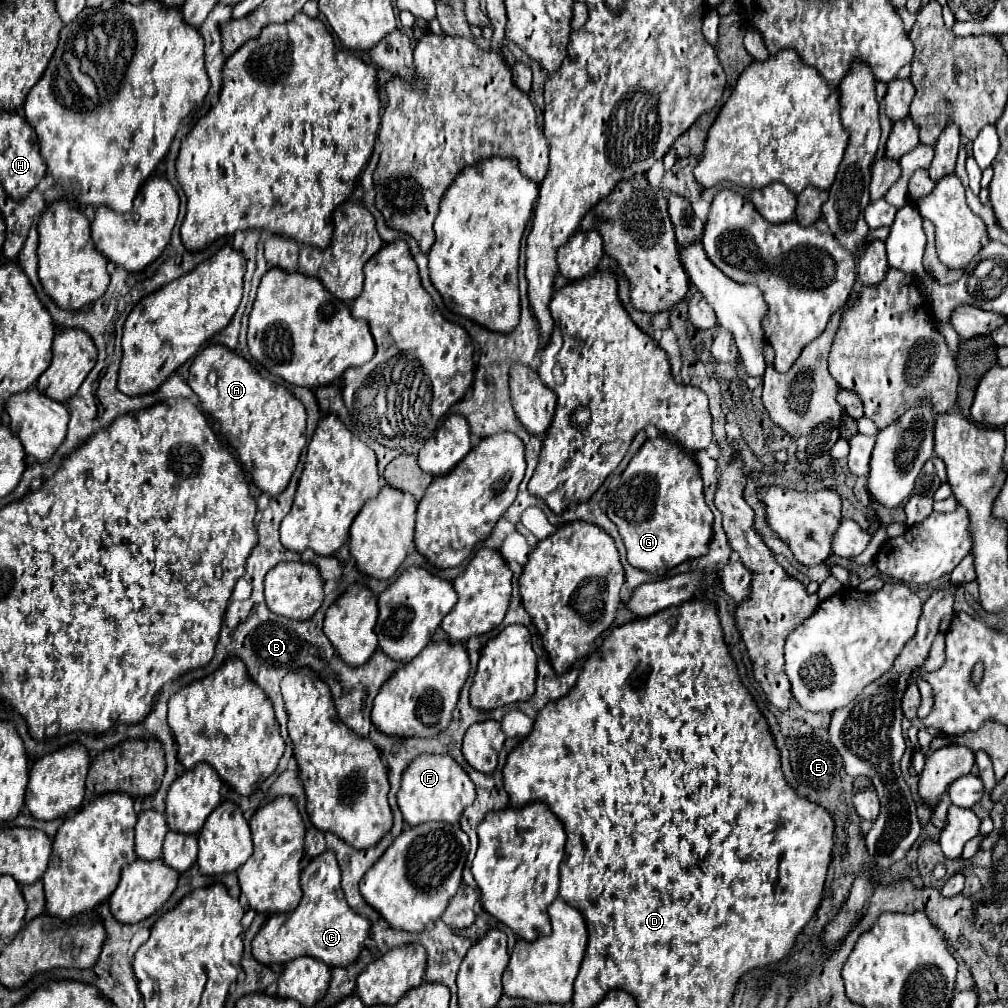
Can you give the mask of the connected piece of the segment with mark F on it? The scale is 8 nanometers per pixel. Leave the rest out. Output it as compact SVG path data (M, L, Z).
M423 754L415 758L407 770L403 772L401 788L397 792L397 802L403 812L403 820L409 826L417 826L423 822L459 822L463 810L471 806L475 800L475 784L467 776L467 772L447 754Z

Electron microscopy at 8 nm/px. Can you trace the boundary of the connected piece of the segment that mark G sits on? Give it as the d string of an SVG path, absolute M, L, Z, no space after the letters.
M665 438L647 440L633 456L621 474L619 484L607 492L607 516L617 524L619 534L623 536L629 564L653 576L665 576L677 564L707 554L707 546L713 536L713 512L703 498L699 464L687 450L683 450L683 446L679 448Z

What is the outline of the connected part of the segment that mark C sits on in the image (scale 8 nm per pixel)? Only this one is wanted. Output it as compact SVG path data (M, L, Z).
M327 850L313 858L301 872L299 884L303 890L299 906L293 912L269 916L259 934L253 938L253 958L259 964L285 964L299 956L317 958L333 968L353 964L365 946L365 938L369 938L369 922L355 914L345 902L335 852Z

